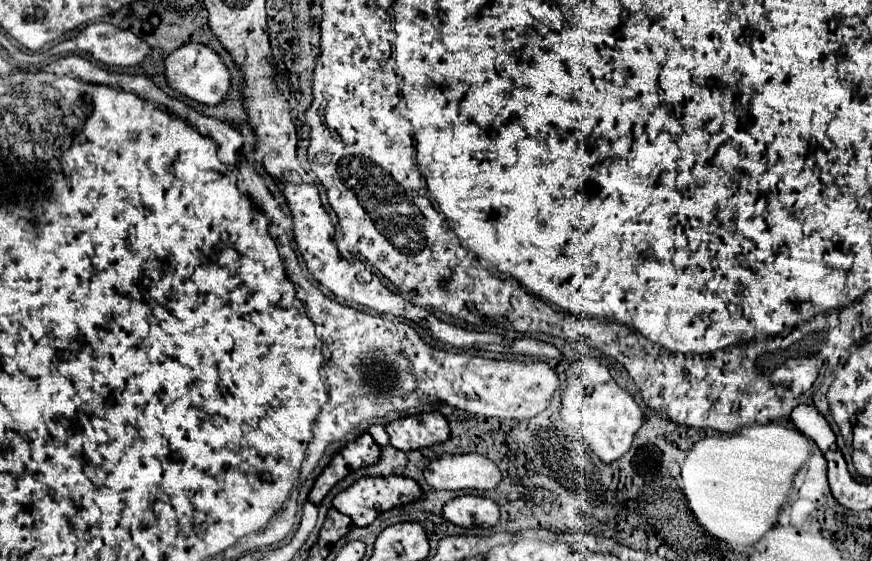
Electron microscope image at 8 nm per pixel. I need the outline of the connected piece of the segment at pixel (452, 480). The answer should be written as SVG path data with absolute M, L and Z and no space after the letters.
M443 454L429 462L425 480L435 490L495 490L501 484L499 468L479 454Z

